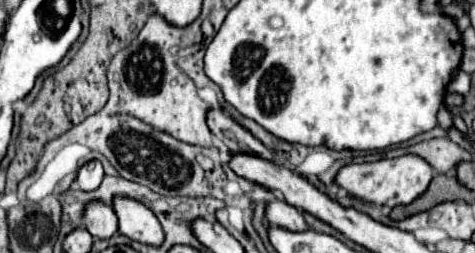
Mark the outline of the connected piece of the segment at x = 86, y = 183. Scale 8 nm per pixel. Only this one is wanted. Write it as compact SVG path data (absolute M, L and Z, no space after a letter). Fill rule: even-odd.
M90 160L78 170L76 184L78 184L78 188L82 188L86 192L88 190L96 190L100 186L100 182L102 182L102 176L104 176L102 164L98 160Z

